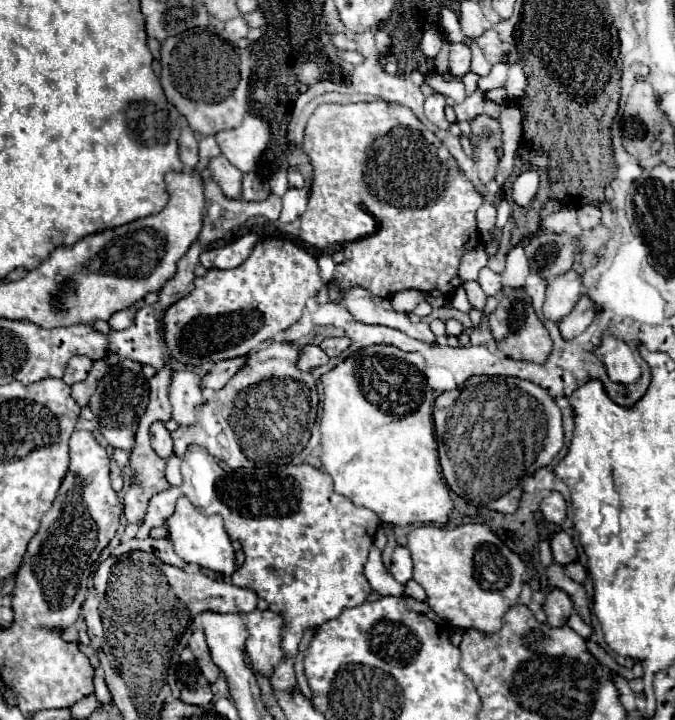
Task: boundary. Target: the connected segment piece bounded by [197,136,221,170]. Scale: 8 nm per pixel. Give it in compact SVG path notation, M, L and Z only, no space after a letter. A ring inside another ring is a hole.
M205 136L205 138L201 138L201 142L199 142L199 154L201 154L201 162L199 162L197 170L203 170L203 168L207 166L207 162L209 162L209 158L221 154L219 144L215 142L213 136Z

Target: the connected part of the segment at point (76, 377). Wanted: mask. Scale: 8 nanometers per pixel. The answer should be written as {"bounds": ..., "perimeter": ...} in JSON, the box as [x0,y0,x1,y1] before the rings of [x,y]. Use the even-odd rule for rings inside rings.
{"bounds":[63,356,93,386],"perimeter":[[[73,356],[69,362],[67,362],[67,368],[65,368],[65,376],[63,376],[63,382],[73,386],[77,382],[83,382],[89,374],[93,366],[93,360],[87,358],[87,356]]]}

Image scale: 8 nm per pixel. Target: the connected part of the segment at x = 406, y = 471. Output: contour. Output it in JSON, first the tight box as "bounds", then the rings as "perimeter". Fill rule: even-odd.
{"bounds":[321,344,453,524],"perimeter":[[[373,344],[353,352],[335,368],[321,376],[323,414],[321,414],[321,462],[331,474],[337,494],[347,496],[357,506],[373,510],[381,522],[409,524],[447,524],[453,510],[451,492],[443,480],[437,440],[433,436],[433,402],[437,392],[425,380],[425,360],[419,352],[403,352],[397,346]]]}

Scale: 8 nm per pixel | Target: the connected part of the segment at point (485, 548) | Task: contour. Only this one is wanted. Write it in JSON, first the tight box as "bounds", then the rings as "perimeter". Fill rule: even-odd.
{"bounds":[407,524,525,634],"perimeter":[[[487,524],[457,528],[419,526],[407,534],[413,560],[413,580],[427,592],[427,604],[455,628],[477,628],[485,634],[503,626],[503,614],[519,598],[525,564]]]}

